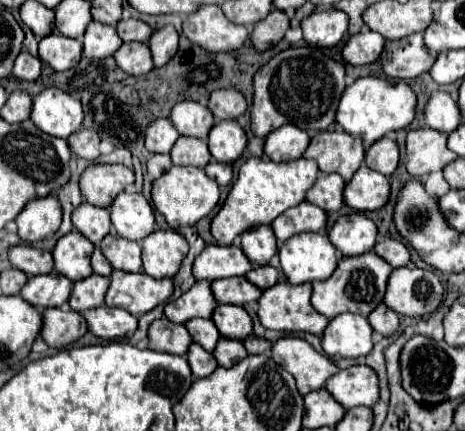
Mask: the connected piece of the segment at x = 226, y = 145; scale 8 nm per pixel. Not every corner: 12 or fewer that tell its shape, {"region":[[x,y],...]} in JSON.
{"region":[[234,119],[214,123],[208,151],[234,163],[246,149],[246,133]]}

